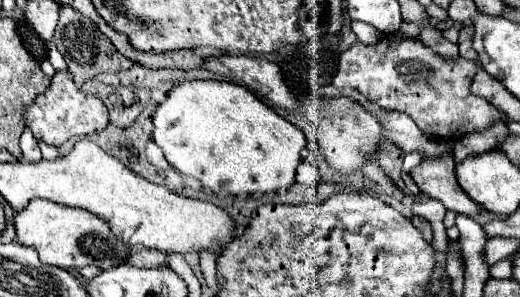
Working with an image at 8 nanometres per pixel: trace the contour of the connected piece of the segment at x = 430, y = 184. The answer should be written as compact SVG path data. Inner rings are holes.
M442 155L442 163L422 163L412 169L410 175L422 193L438 199L448 211L456 211L468 217L476 217L484 211L458 185L456 163L452 155Z

